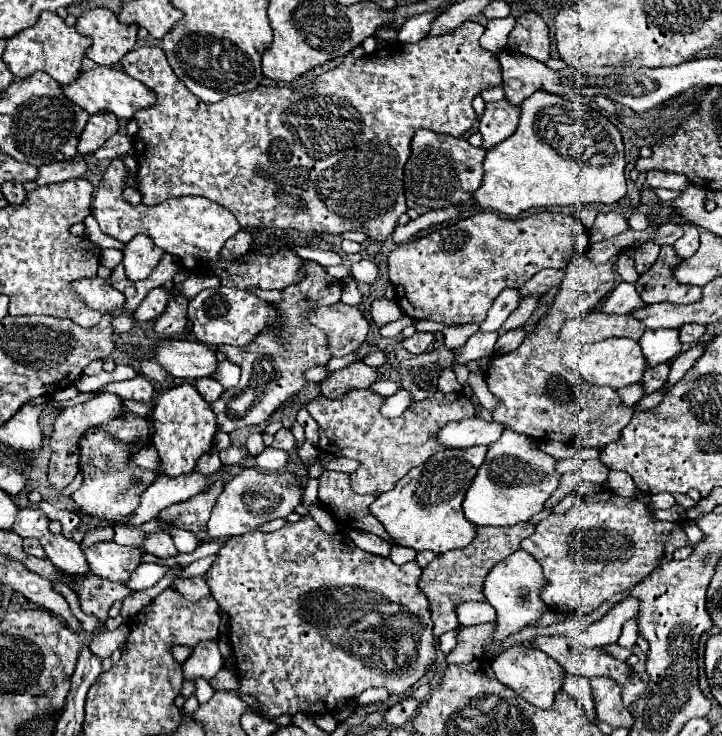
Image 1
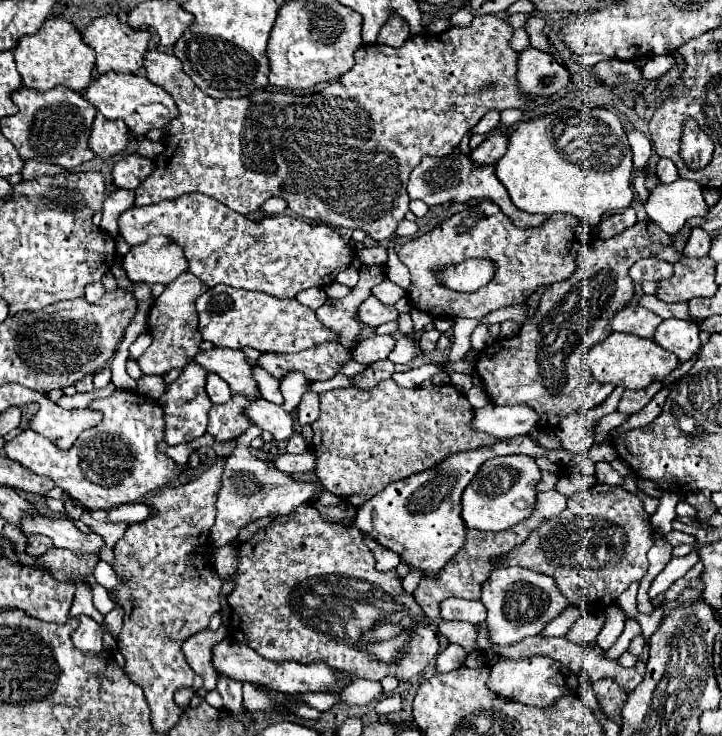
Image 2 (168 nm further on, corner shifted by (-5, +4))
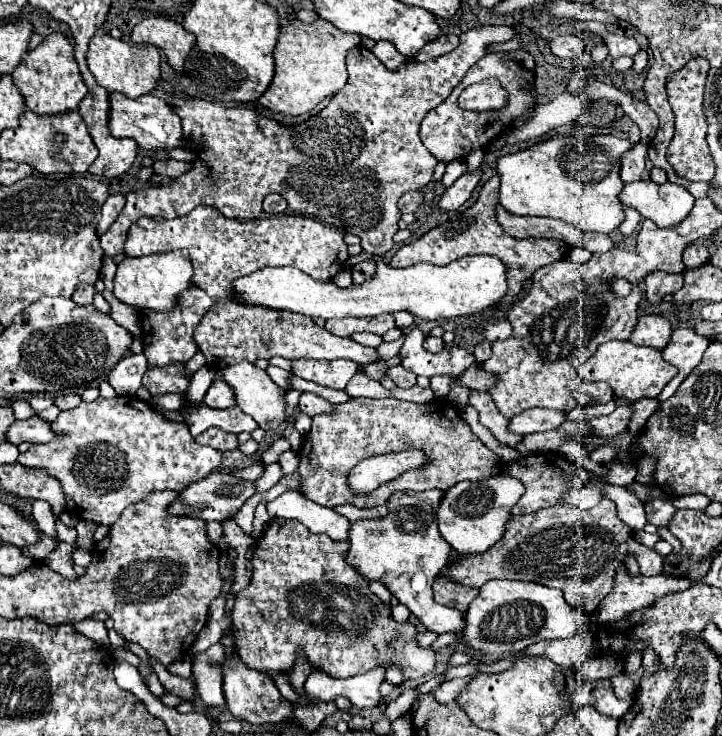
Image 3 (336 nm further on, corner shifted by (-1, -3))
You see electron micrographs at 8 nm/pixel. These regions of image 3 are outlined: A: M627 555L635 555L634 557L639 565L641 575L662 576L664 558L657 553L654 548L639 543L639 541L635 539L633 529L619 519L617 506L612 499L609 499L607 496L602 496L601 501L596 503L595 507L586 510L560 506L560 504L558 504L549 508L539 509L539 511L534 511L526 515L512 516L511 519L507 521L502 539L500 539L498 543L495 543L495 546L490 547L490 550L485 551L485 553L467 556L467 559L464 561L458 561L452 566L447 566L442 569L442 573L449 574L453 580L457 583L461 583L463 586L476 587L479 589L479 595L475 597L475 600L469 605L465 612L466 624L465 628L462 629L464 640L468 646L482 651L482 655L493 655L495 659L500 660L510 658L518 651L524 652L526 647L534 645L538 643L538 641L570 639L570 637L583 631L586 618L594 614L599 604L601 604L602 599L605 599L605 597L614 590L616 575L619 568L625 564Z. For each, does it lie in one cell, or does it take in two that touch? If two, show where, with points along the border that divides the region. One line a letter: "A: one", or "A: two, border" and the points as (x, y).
A: two, border (479, 589), (487, 580), (497, 578), (538, 582), (558, 589), (563, 597), (585, 618)

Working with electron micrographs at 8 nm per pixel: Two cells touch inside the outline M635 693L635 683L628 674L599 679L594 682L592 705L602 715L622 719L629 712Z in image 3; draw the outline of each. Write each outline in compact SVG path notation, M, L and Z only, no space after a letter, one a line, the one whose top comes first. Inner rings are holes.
M619 674L608 679L614 689L615 696L619 699L632 699L636 693L636 686L628 674Z
M599 679L594 682L592 690L592 705L602 715L622 719L631 708L632 699L619 699L615 696L614 689L607 679Z

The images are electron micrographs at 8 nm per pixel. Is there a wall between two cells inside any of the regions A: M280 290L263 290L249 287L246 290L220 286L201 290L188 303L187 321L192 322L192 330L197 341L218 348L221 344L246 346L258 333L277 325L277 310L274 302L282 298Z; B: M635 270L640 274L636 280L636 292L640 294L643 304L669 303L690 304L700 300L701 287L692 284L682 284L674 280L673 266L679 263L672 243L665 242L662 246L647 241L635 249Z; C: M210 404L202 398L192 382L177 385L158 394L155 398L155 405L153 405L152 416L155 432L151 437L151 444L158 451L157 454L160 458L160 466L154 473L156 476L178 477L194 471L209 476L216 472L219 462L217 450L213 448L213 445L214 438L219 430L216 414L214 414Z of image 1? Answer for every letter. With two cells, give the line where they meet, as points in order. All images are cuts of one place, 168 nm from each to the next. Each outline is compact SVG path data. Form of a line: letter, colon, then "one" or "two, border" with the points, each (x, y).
A: two, border (246, 290), (253, 292), (261, 299), (272, 304)
B: two, border (661, 246), (656, 258), (640, 274)
C: two, border (213, 448), (195, 464), (195, 470)

